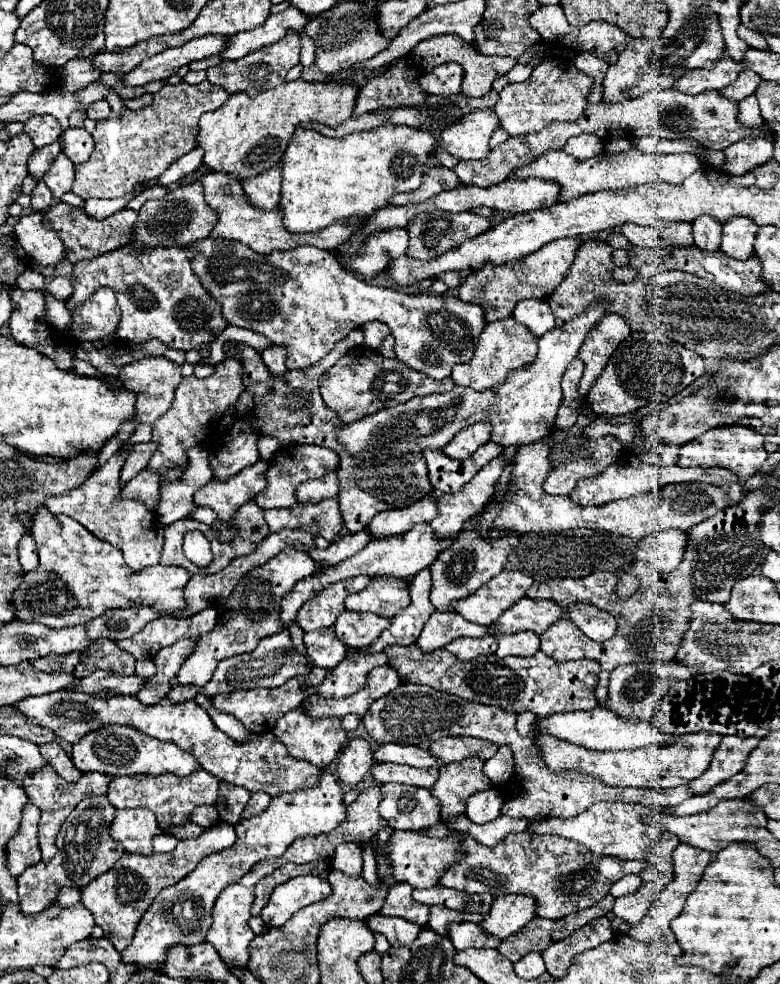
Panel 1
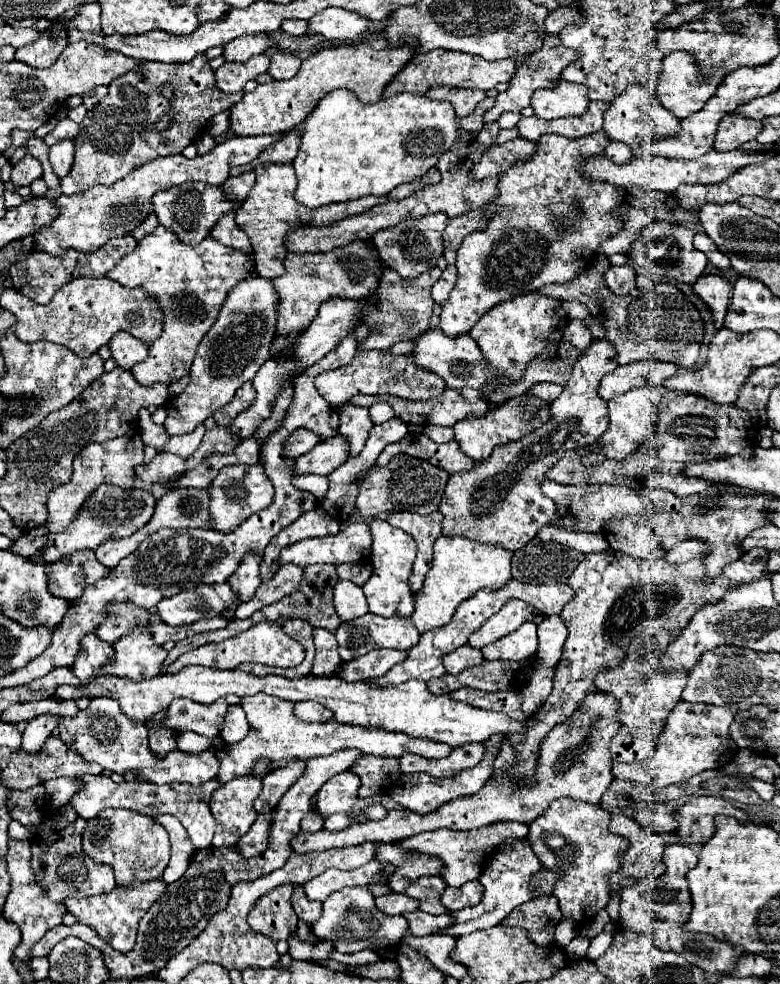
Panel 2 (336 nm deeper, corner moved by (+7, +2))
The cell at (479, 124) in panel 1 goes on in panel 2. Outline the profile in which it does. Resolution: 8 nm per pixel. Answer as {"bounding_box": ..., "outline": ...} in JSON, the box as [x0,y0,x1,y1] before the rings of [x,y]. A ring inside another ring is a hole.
{"bounding_box":[485,35,577,123],"outline":[[[545,35],[545,41],[543,41],[543,47],[535,53],[529,53],[525,55],[523,63],[517,67],[511,83],[509,83],[509,89],[505,93],[499,93],[497,99],[495,99],[495,105],[493,109],[489,109],[485,113],[485,123],[491,123],[491,121],[497,121],[503,113],[507,111],[521,111],[525,107],[529,107],[531,103],[531,95],[537,91],[537,89],[543,89],[543,87],[555,87],[557,79],[561,79],[561,71],[565,65],[573,63],[573,59],[577,59],[577,51],[569,51],[569,47],[565,47],[559,39],[559,35]]]}

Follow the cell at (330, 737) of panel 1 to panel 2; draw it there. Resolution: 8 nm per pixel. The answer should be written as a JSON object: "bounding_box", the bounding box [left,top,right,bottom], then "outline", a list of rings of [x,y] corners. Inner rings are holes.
{"bounding_box":[295,701,333,723],"outline":[[[315,701],[295,703],[295,715],[299,719],[303,719],[303,721],[309,721],[309,723],[333,719],[333,713],[329,709],[325,709],[325,707],[321,707],[321,703],[315,703]]]}

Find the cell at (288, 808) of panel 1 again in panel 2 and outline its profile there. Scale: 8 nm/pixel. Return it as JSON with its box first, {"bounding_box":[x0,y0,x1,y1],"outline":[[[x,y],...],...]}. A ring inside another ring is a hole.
{"bounding_box":[239,811,273,857],"outline":[[[273,811],[265,813],[265,815],[257,815],[255,823],[251,825],[249,833],[245,837],[239,839],[239,849],[245,857],[253,857],[253,855],[259,855],[261,851],[267,849],[267,837],[269,837],[269,825],[271,825],[271,817],[273,817]]]}

